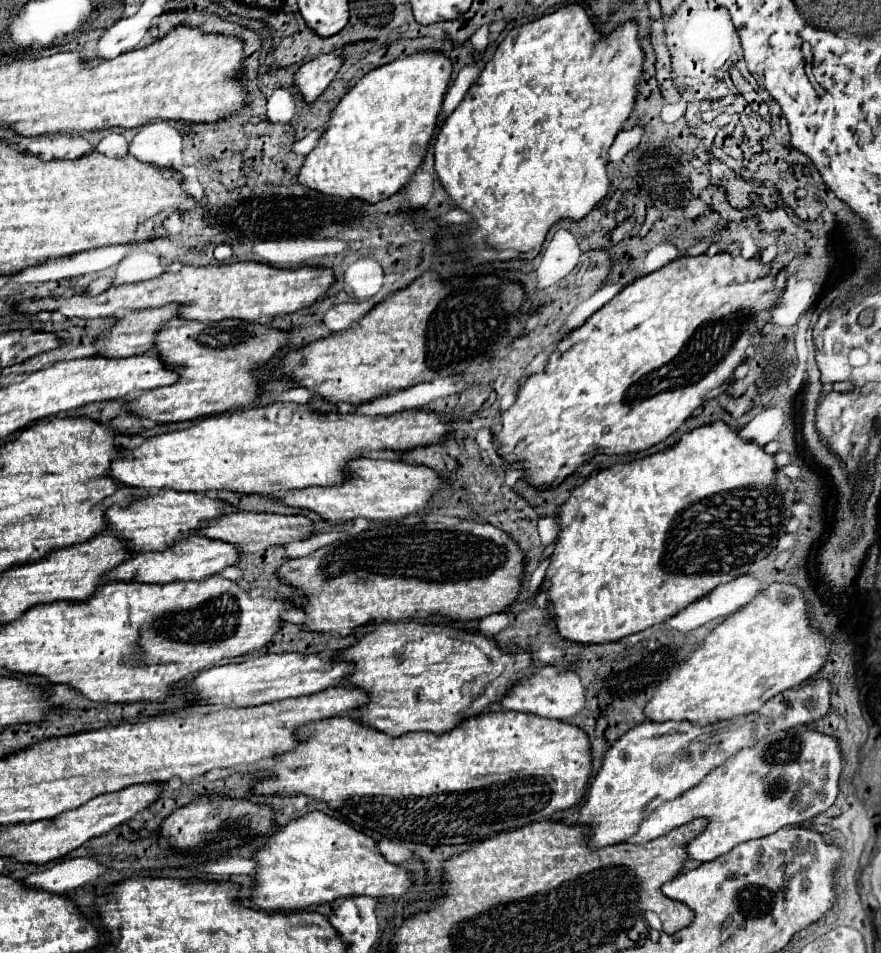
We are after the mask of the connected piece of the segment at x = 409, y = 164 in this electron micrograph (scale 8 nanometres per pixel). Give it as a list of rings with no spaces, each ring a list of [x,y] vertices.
[[[420,51],[402,55],[392,63],[368,71],[332,111],[330,125],[324,131],[320,143],[306,157],[298,181],[324,195],[338,195],[344,199],[358,197],[368,203],[378,203],[380,199],[398,193],[402,187],[406,187],[414,171],[424,163],[428,141],[438,123],[450,77],[452,61],[442,51]]]

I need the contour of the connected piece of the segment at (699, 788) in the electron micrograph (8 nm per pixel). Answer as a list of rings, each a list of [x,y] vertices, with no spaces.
[[[814,727],[778,731],[760,739],[754,747],[738,751],[678,799],[662,803],[658,811],[644,819],[628,843],[646,843],[696,817],[706,817],[710,821],[706,831],[690,841],[686,849],[690,859],[706,863],[744,841],[772,835],[780,827],[804,823],[830,809],[838,795],[840,771],[842,751],[836,737],[824,735]]]

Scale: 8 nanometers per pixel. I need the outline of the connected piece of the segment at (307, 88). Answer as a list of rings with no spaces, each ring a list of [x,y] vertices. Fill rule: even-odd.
[[[318,55],[318,59],[304,63],[294,77],[304,101],[314,101],[330,85],[342,63],[344,55]]]

